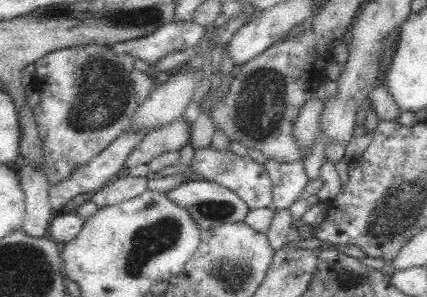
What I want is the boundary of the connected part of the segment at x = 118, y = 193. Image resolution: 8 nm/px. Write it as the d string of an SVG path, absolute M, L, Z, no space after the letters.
M120 178L92 193L91 201L98 209L114 206L123 200L130 200L146 191L148 178Z

